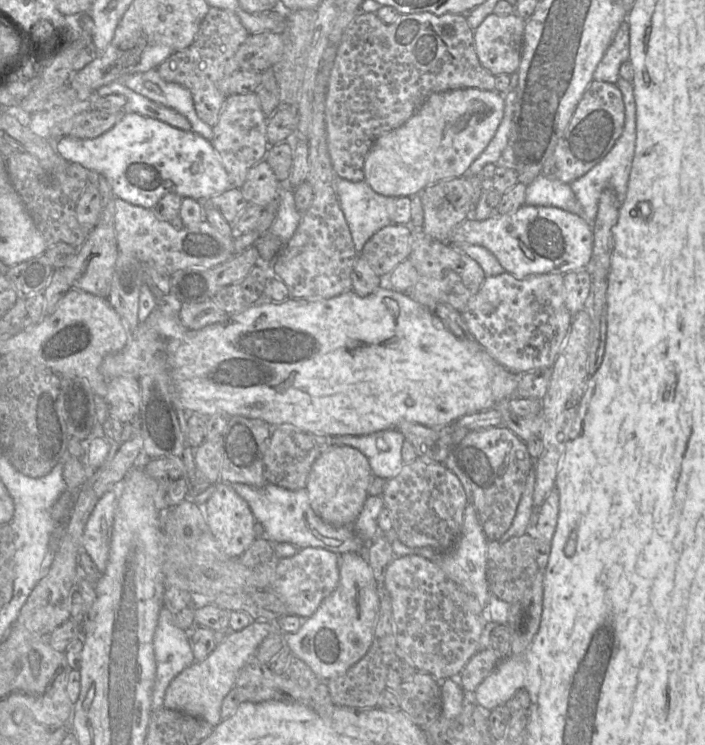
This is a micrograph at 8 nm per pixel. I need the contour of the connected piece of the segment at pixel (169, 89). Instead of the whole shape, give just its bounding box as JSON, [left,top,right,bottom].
[117,69,213,140]

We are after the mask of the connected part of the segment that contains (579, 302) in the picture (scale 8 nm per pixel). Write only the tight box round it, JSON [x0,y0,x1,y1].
[563,269,591,316]

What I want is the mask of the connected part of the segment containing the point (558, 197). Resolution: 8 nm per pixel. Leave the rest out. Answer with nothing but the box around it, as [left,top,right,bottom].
[526,173,584,217]

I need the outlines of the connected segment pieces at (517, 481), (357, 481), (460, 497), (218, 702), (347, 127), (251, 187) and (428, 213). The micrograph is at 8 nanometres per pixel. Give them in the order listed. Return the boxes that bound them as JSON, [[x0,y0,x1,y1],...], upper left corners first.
[[452,425,535,540],[306,445,373,526],[381,457,468,552],[163,620,279,727],[325,11,495,182],[241,159,279,206],[419,177,475,242]]

